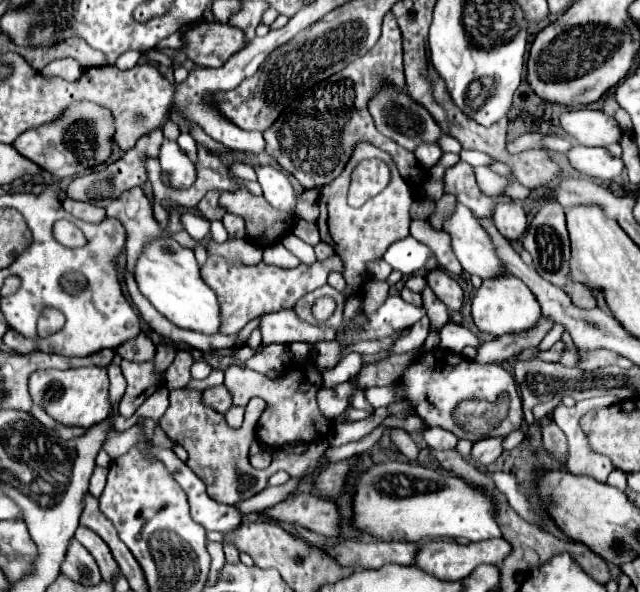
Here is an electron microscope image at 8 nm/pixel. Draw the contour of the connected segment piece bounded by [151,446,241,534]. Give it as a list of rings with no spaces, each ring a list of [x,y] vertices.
[[[151,446],[151,456],[159,458],[167,466],[167,470],[175,476],[179,486],[187,492],[191,504],[191,516],[205,530],[217,530],[225,534],[241,524],[241,514],[233,506],[211,500],[205,492],[205,484],[201,482],[201,478],[185,462],[181,462],[175,456],[175,452],[163,450],[159,446]]]

